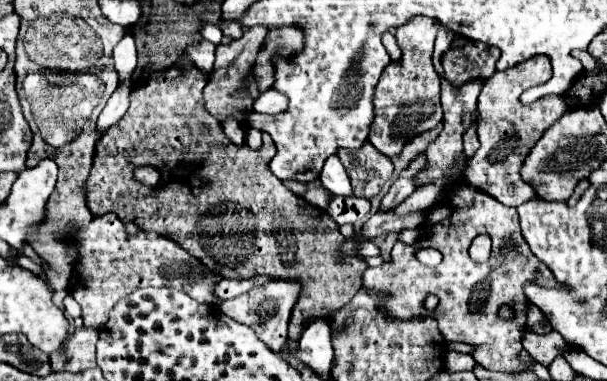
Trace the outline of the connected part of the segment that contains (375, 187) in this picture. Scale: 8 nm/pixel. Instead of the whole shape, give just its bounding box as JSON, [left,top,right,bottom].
[339,142,393,198]

